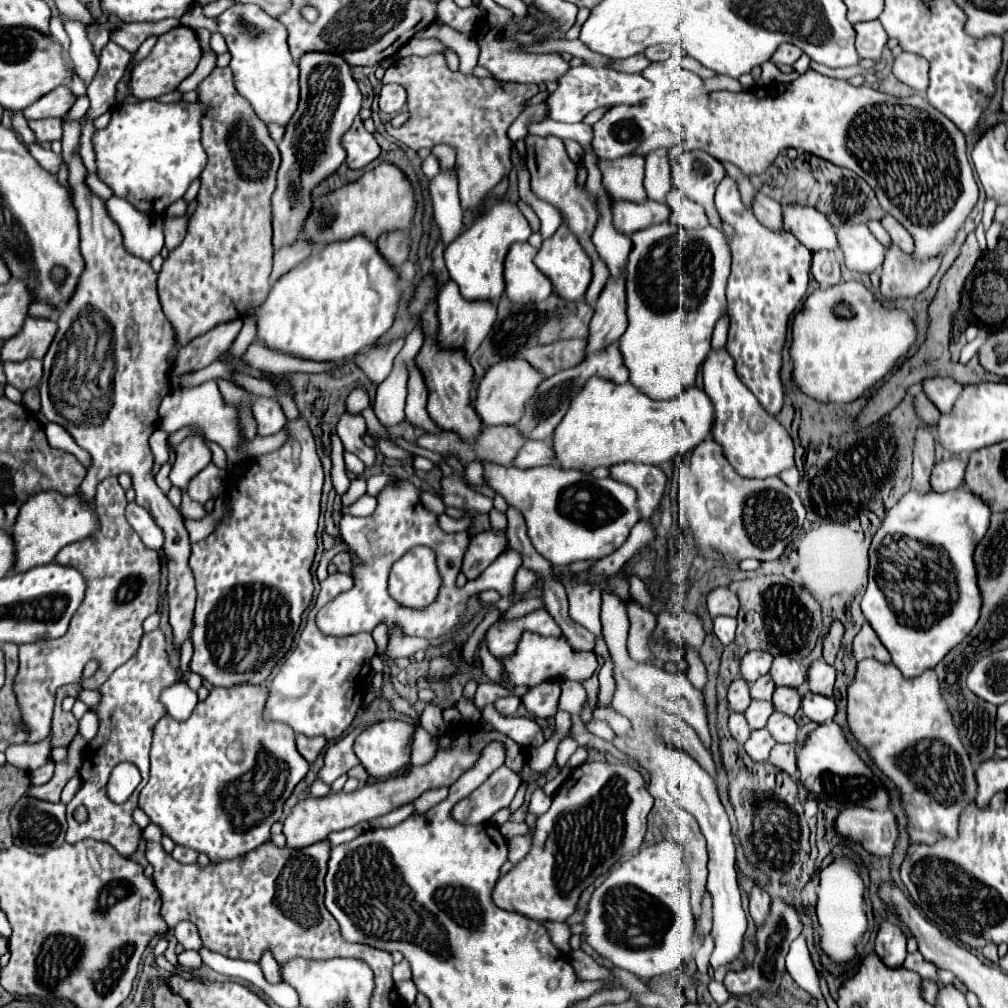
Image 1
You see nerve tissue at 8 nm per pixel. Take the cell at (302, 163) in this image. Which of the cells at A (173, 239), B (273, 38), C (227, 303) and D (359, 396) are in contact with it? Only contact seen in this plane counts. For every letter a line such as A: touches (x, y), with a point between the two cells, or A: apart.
A: apart
B: touches (298, 95)
C: touches (271, 197)
D: apart

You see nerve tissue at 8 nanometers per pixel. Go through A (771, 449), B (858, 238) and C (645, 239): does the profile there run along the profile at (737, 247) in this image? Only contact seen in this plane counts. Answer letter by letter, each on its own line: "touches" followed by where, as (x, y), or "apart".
A: touches (745, 384)
B: apart
C: touches (727, 278)

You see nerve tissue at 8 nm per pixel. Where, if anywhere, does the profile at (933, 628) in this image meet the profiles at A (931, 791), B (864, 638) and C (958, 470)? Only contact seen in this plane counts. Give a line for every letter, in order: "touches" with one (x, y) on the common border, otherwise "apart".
A: touches (906, 676)
B: touches (880, 640)
C: touches (943, 492)

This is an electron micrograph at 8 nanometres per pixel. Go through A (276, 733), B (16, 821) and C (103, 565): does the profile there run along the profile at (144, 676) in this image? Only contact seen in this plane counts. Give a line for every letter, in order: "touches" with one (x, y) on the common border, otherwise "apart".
A: touches (149, 759)
B: touches (66, 823)
C: touches (123, 663)

